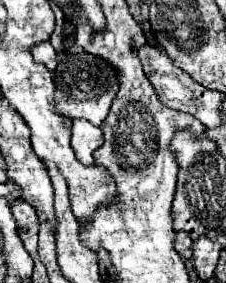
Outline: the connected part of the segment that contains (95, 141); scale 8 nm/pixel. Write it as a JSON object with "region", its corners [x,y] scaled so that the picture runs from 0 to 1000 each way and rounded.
{"region":[[[319,424],[319,516],[363,580],[407,580],[407,537],[460,502],[451,459],[381,424]]]}

